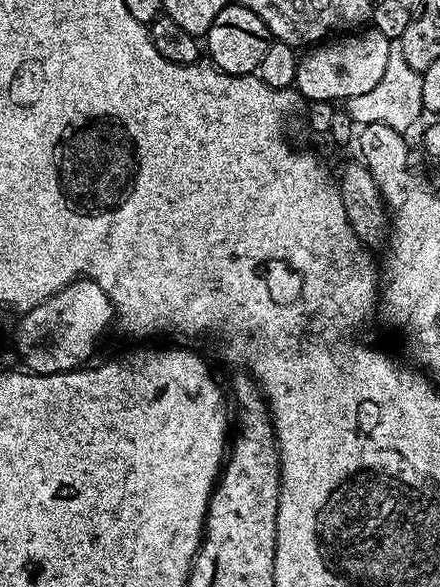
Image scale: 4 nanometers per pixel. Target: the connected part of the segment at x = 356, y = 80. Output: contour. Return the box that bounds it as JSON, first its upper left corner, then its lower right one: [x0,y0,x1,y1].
[294,28,391,102]

